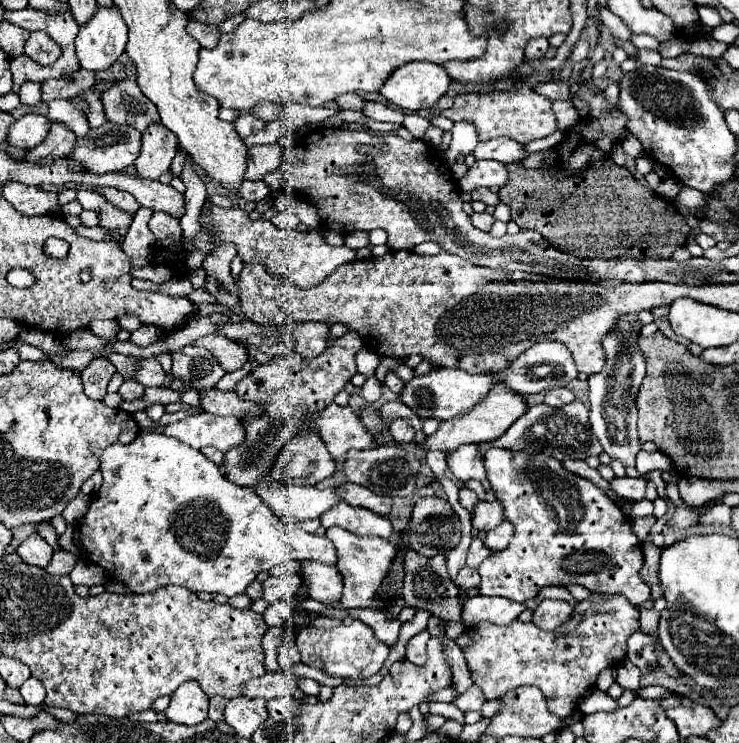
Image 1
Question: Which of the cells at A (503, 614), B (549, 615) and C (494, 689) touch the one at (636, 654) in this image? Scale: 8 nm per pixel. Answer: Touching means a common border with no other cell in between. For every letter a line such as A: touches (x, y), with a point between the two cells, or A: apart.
A: apart
B: apart
C: touches (627, 640)

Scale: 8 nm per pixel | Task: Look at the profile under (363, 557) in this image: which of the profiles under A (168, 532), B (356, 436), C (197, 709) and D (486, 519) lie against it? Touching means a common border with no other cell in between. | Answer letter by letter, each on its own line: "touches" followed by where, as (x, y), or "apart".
A: touches (334, 546)
B: apart
C: apart
D: apart

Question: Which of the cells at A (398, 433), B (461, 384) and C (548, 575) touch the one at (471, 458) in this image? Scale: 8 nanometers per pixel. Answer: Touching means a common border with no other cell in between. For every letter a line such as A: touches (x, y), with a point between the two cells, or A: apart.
A: apart
B: apart
C: touches (484, 468)

